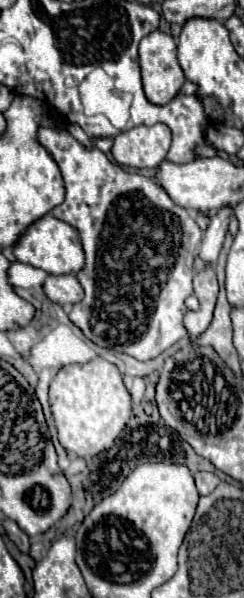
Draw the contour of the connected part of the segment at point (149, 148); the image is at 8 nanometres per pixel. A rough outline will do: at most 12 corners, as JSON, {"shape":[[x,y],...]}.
{"shape":[[164,124],[114,138],[112,156],[130,168],[158,168],[170,148]]}

